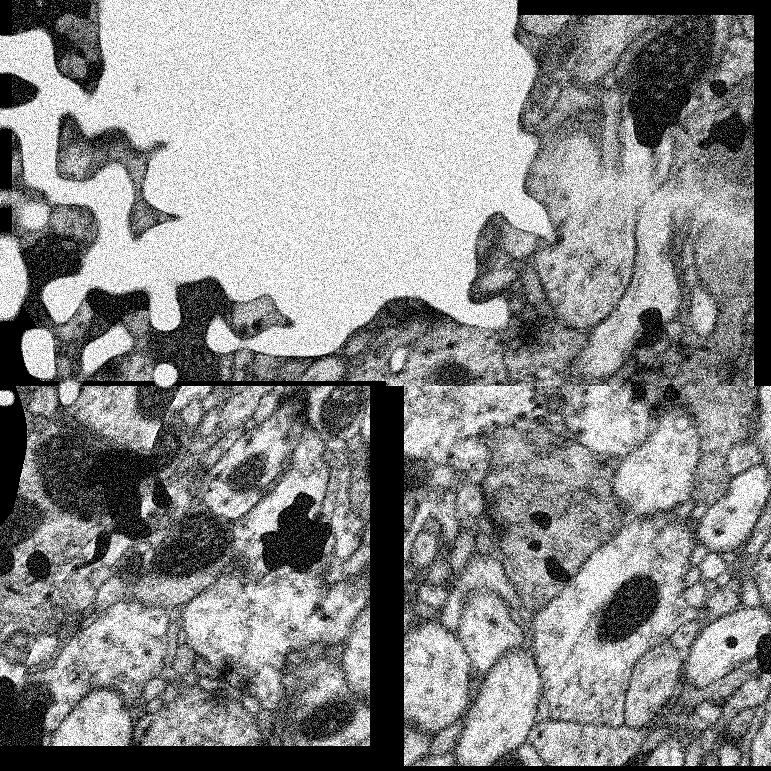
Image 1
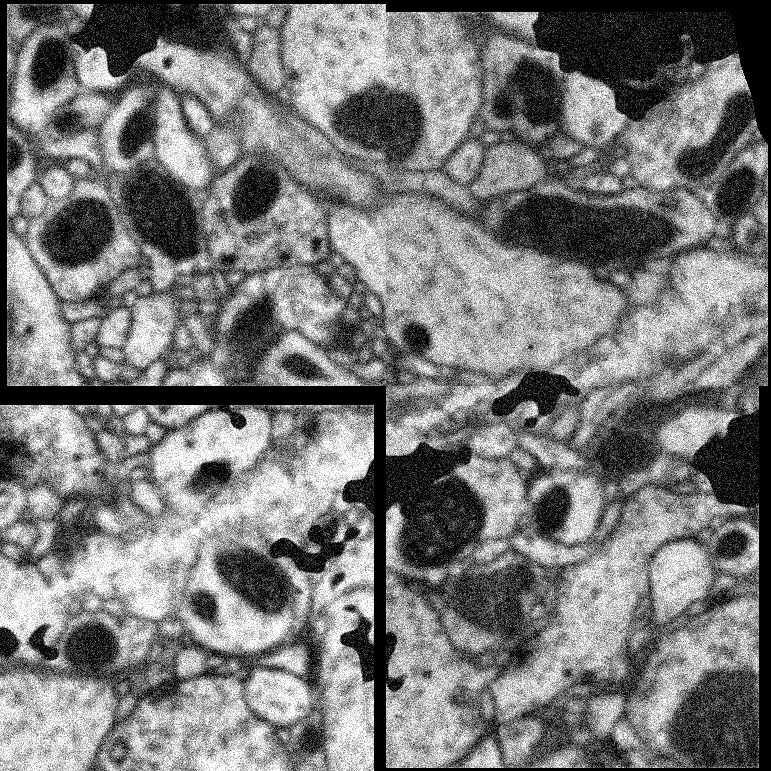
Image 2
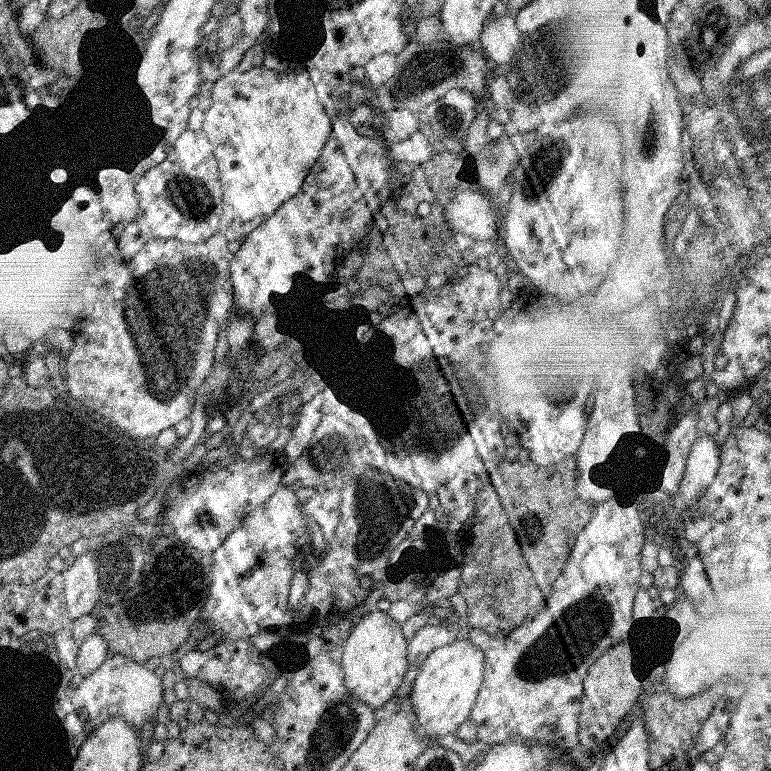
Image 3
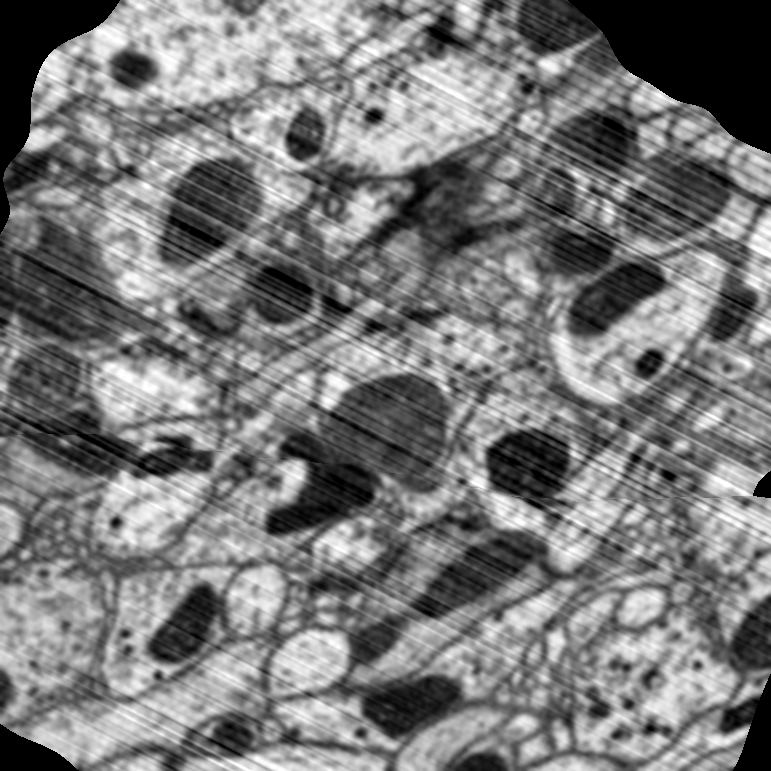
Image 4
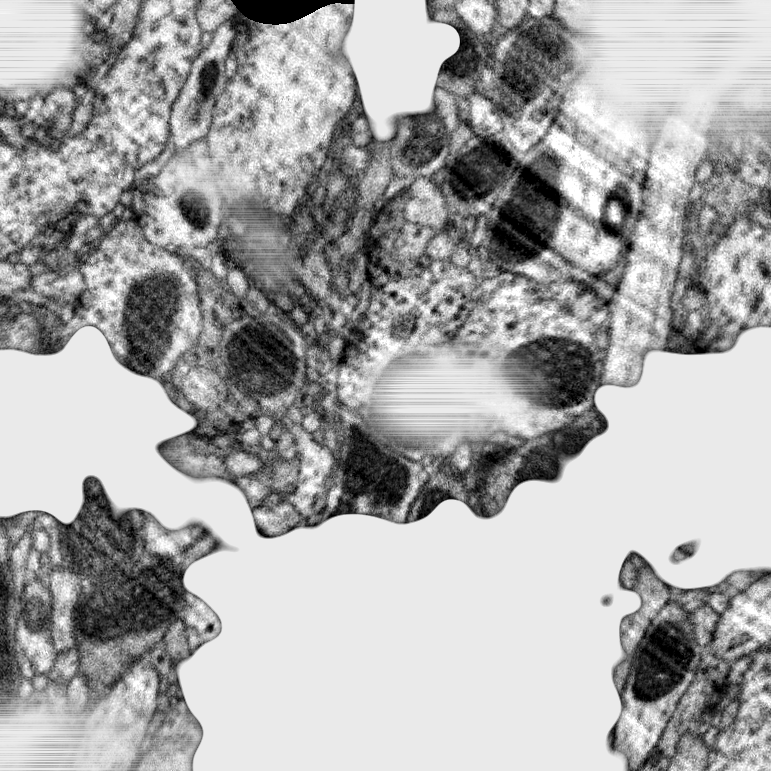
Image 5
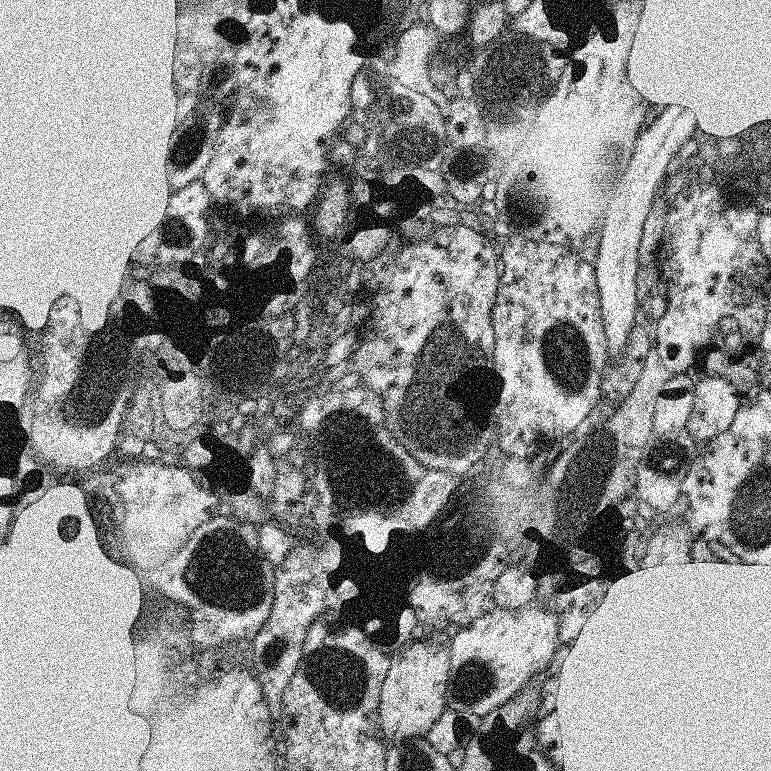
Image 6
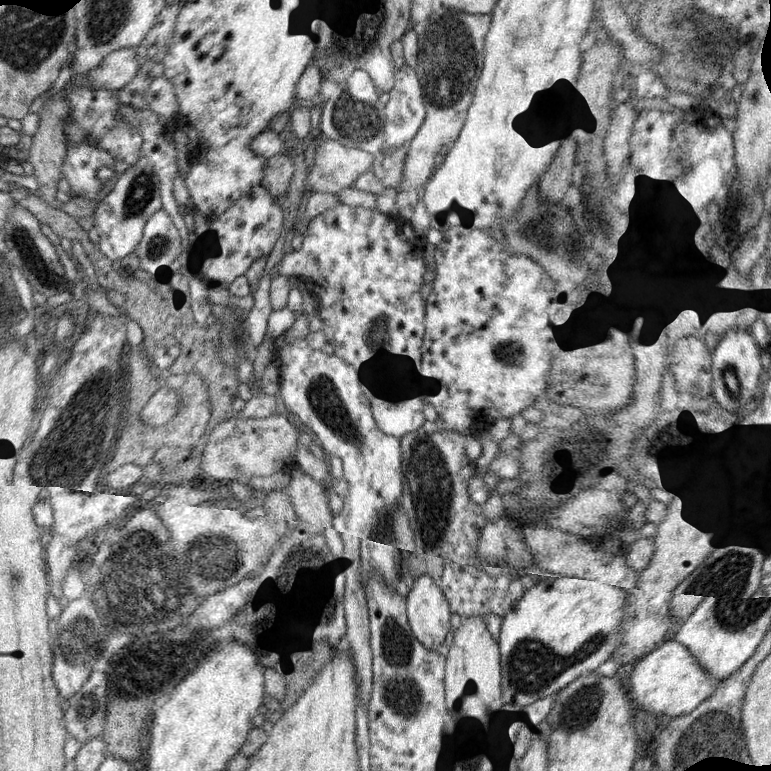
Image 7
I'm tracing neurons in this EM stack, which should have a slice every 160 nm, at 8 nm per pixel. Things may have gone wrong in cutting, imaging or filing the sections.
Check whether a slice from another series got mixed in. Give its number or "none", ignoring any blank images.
2

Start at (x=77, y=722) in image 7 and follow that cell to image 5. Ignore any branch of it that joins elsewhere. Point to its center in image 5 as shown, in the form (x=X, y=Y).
(x=64, y=585)

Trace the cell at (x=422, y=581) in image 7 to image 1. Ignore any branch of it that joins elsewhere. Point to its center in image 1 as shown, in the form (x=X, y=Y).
(x=433, y=684)

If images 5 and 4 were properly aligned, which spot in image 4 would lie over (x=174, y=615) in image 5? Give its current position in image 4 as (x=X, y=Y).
(x=94, y=475)

